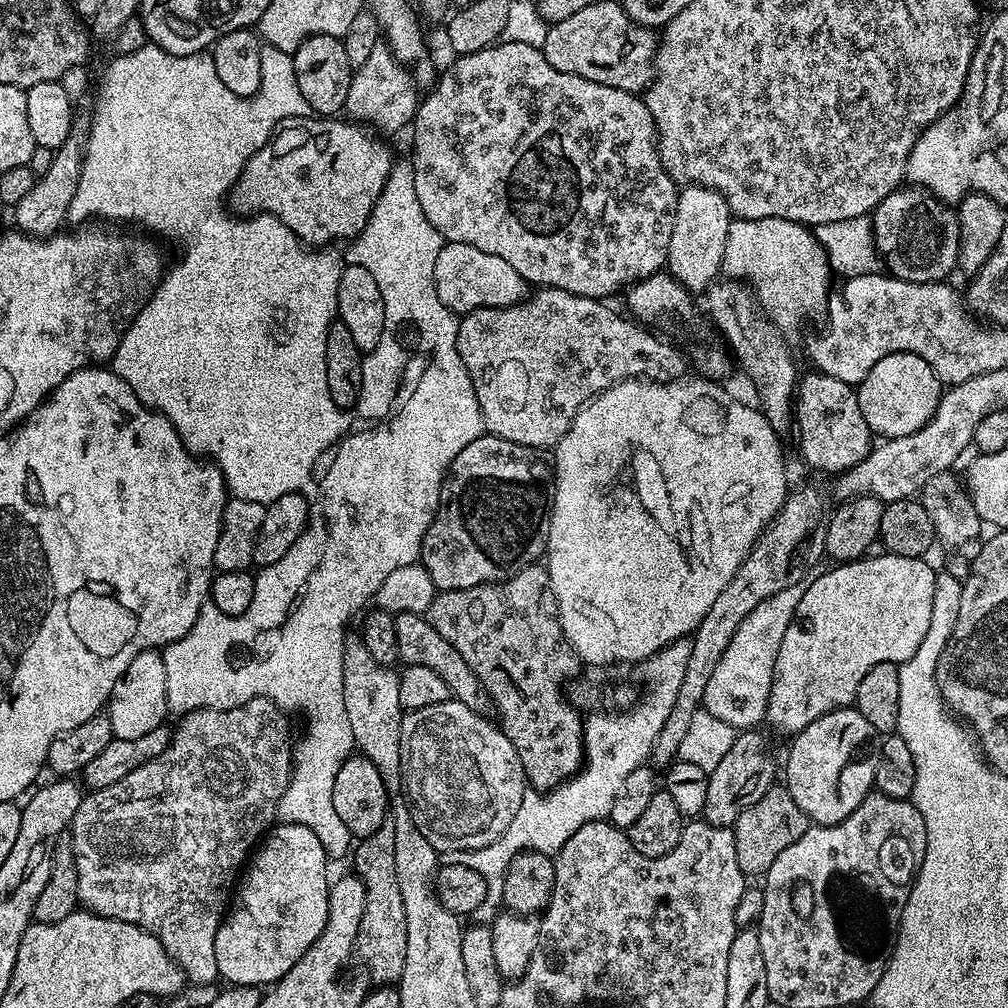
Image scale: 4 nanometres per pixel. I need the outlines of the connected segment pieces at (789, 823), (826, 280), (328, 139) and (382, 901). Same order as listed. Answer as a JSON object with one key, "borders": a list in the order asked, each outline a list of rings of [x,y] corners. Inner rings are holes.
{"borders":[[[[774,786],[754,802],[754,806],[749,806],[747,810],[742,810],[738,814],[735,824],[731,830],[734,834],[734,850],[738,854],[738,866],[743,870],[745,877],[763,877],[764,873],[774,866],[774,858],[786,850],[793,842],[798,842],[802,834],[810,826],[808,815],[802,810],[798,810],[798,802],[790,798],[787,787]]],[[[733,218],[730,234],[726,234],[723,271],[731,279],[747,284],[764,313],[782,330],[796,328],[803,320],[827,309],[834,277],[832,264],[815,231],[786,218]]],[[[315,115],[286,118],[272,139],[246,162],[230,193],[231,211],[244,218],[253,214],[278,218],[304,246],[332,246],[335,240],[351,241],[368,225],[394,163],[391,150],[379,139],[383,140],[365,125],[348,118],[344,121]]],[[[390,822],[378,826],[374,834],[363,837],[355,845],[354,856],[355,852],[354,872],[364,883],[364,913],[360,929],[364,934],[370,934],[368,938],[374,936],[372,944],[378,946],[378,940],[388,944],[388,948],[356,948],[355,955],[364,960],[377,985],[392,986],[399,981],[402,966],[406,966],[406,910],[402,910],[402,890],[394,866],[394,826]]]]}

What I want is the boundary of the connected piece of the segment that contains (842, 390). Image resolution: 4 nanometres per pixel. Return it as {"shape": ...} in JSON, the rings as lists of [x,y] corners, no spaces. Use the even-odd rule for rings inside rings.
{"shape":[[[825,372],[801,375],[794,397],[794,432],[800,435],[800,456],[820,472],[839,474],[861,464],[874,447],[874,433],[862,418],[856,388]]]}

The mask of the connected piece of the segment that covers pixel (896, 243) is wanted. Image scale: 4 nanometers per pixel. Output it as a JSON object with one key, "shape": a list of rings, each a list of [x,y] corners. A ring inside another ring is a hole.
{"shape":[[[901,186],[897,188],[895,192],[890,193],[886,198],[882,198],[882,202],[876,207],[876,211],[871,213],[870,219],[872,222],[872,233],[876,239],[876,250],[880,254],[883,267],[887,269],[891,275],[898,277],[900,280],[934,284],[947,281],[949,279],[948,275],[950,275],[952,271],[954,273],[957,271],[960,262],[960,217],[955,207],[945,204],[943,200],[940,200],[932,192],[915,186]]]}

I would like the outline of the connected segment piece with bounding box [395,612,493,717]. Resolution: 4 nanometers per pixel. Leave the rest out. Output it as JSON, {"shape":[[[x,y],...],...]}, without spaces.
{"shape":[[[398,612],[395,613],[395,617],[400,660],[405,665],[426,666],[434,670],[434,674],[438,674],[442,682],[446,682],[449,693],[458,702],[470,706],[470,710],[474,710],[480,716],[487,717],[493,711],[492,700],[482,686],[478,674],[470,670],[466,658],[462,658],[462,654],[458,654],[458,650],[454,650],[454,646],[450,646],[450,642],[446,642],[446,638],[442,638],[442,634],[438,634],[438,630],[434,630],[434,626],[430,626],[430,622],[423,615]]]}

